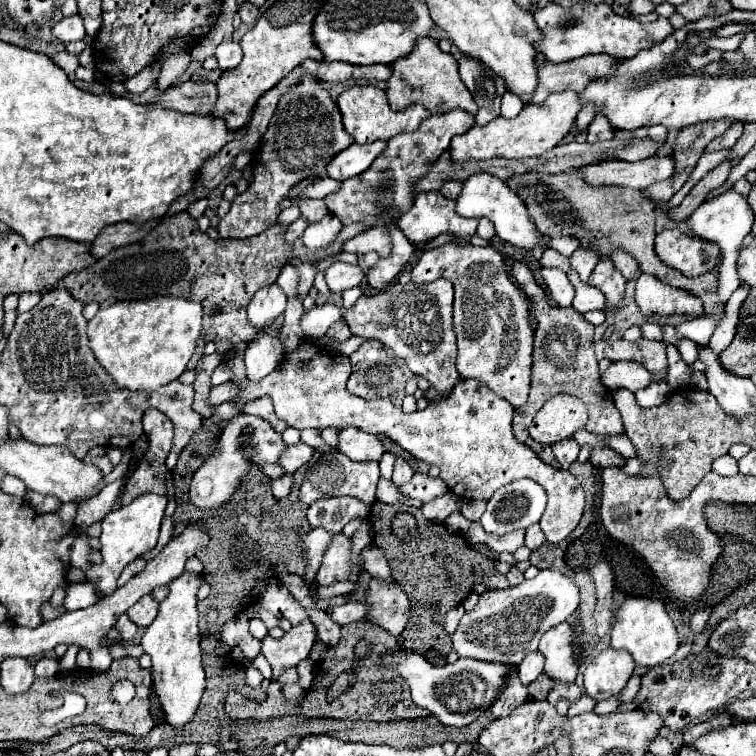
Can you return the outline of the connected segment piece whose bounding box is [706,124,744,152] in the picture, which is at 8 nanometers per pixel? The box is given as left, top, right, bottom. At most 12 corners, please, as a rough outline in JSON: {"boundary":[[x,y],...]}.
{"boundary":[[732,124],[720,138],[706,152],[732,148],[742,136],[742,124]]}

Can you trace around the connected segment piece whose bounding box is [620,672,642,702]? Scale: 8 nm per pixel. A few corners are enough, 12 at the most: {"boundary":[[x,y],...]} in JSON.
{"boundary":[[634,672],[620,694],[622,702],[632,702],[640,690],[640,672]]}

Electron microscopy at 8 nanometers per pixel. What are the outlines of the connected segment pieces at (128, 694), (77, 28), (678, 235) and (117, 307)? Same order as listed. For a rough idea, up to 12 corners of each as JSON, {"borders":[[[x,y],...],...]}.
{"borders":[[[134,684],[114,686],[114,700],[126,704],[134,698]],[[78,14],[52,26],[52,36],[64,44],[86,36]],[[672,228],[656,254],[688,278],[714,272],[722,250]],[[122,300],[88,322],[118,388],[154,392],[194,354],[202,306]]]}

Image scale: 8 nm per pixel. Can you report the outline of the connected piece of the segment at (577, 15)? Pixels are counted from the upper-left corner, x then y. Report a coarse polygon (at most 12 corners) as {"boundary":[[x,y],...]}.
{"boundary":[[610,4],[534,16],[550,62],[586,54],[618,60],[674,32],[668,18],[640,22]]}

